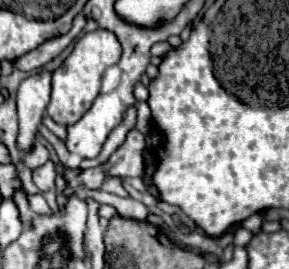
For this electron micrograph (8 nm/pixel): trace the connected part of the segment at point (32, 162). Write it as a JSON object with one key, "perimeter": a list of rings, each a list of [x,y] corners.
{"perimeter":[[[36,142],[34,148],[32,148],[28,154],[22,156],[22,162],[24,162],[30,170],[34,170],[34,168],[40,168],[42,164],[46,164],[48,158],[50,158],[50,154],[48,154],[46,146],[40,144],[40,142]]]}

